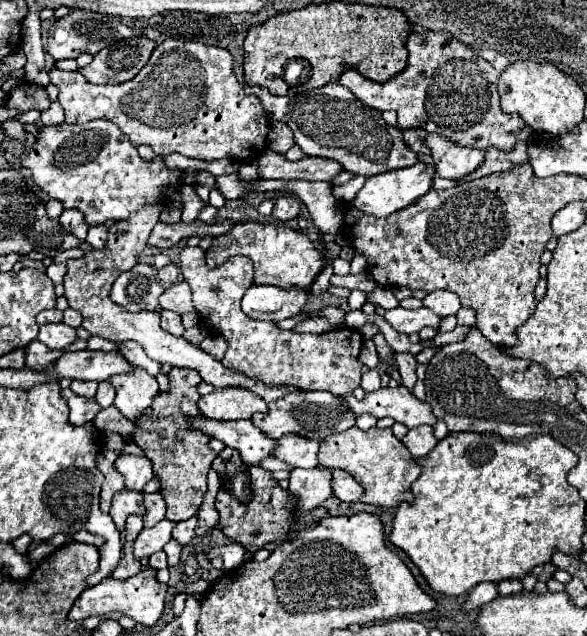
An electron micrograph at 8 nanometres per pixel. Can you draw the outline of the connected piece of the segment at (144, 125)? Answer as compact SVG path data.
M179 38L165 40L155 46L149 62L143 70L129 82L123 84L89 84L79 72L65 72L53 68L49 72L51 84L59 88L59 102L65 110L67 124L85 124L89 120L107 118L115 122L123 134L129 136L133 146L147 144L155 154L179 152L189 158L199 160L221 160L231 158L237 162L257 160L265 150L265 140L269 132L269 116L261 106L257 96L247 96L243 86L233 72L233 56L217 46L207 46L201 42L187 42Z

